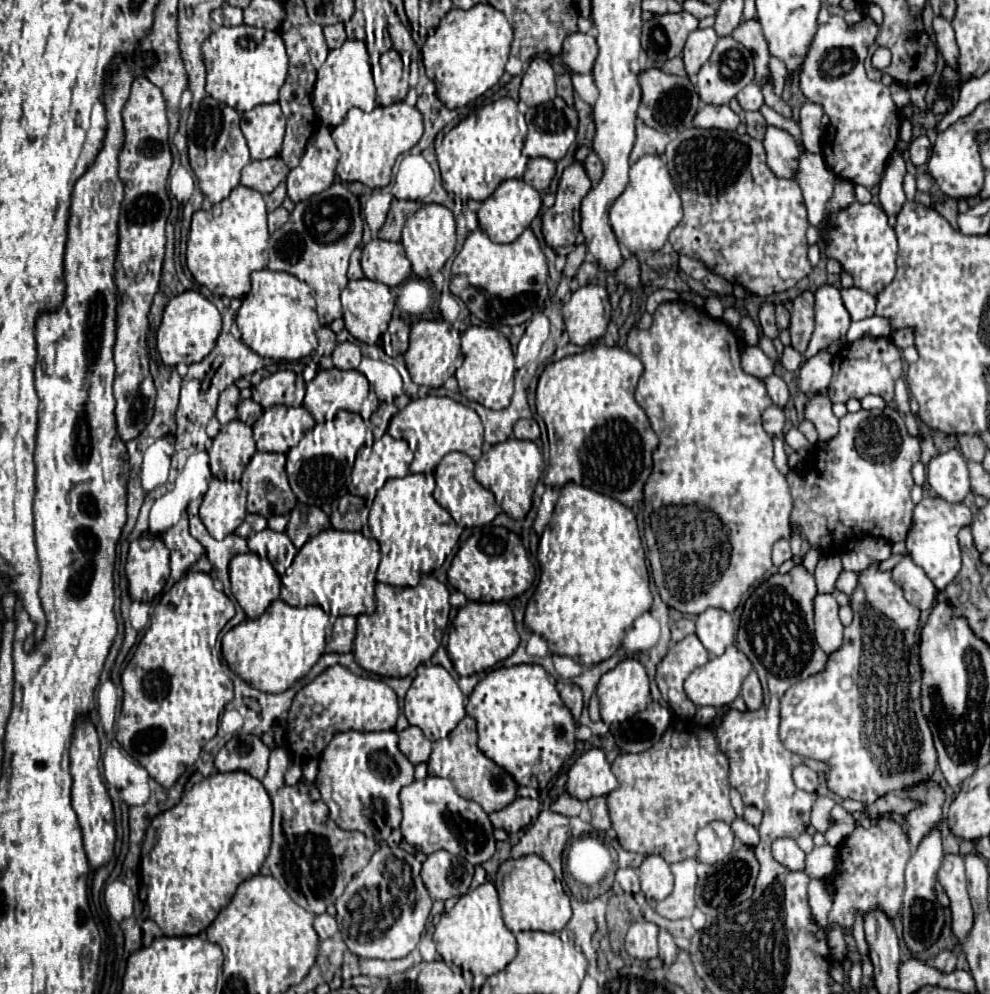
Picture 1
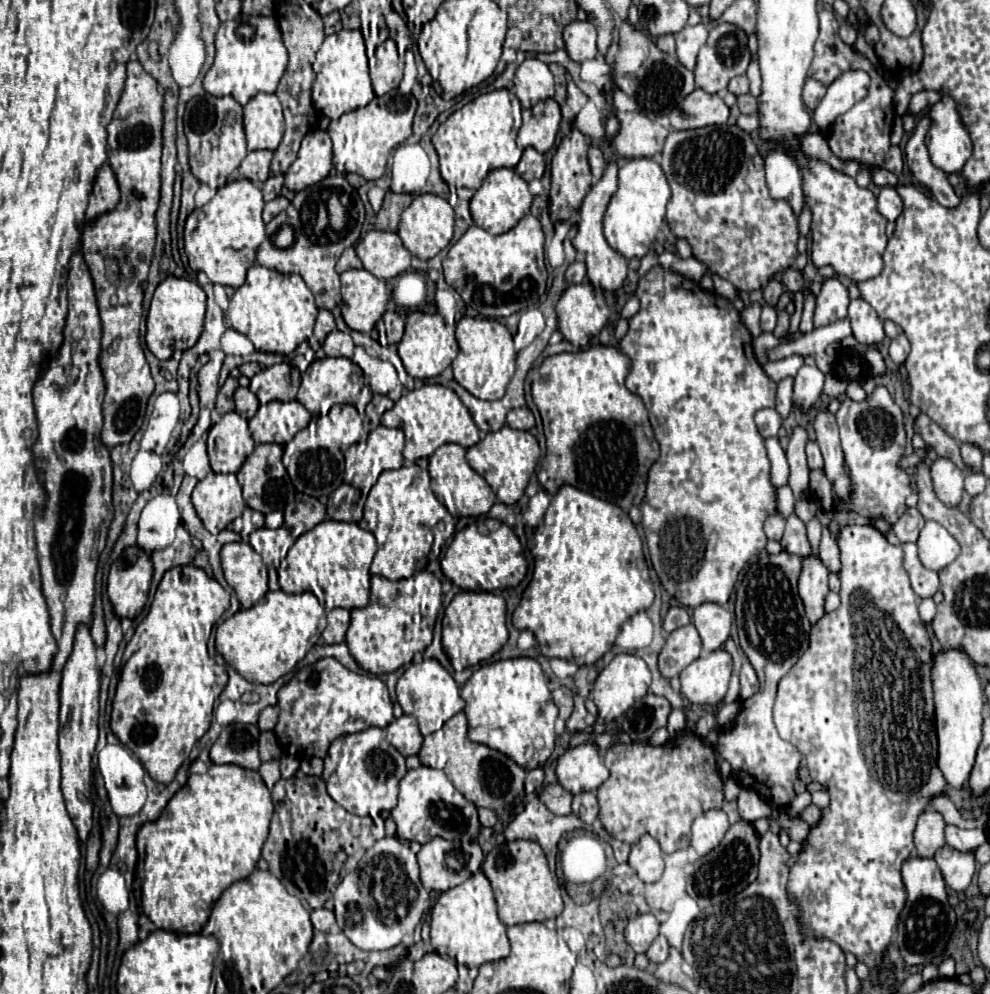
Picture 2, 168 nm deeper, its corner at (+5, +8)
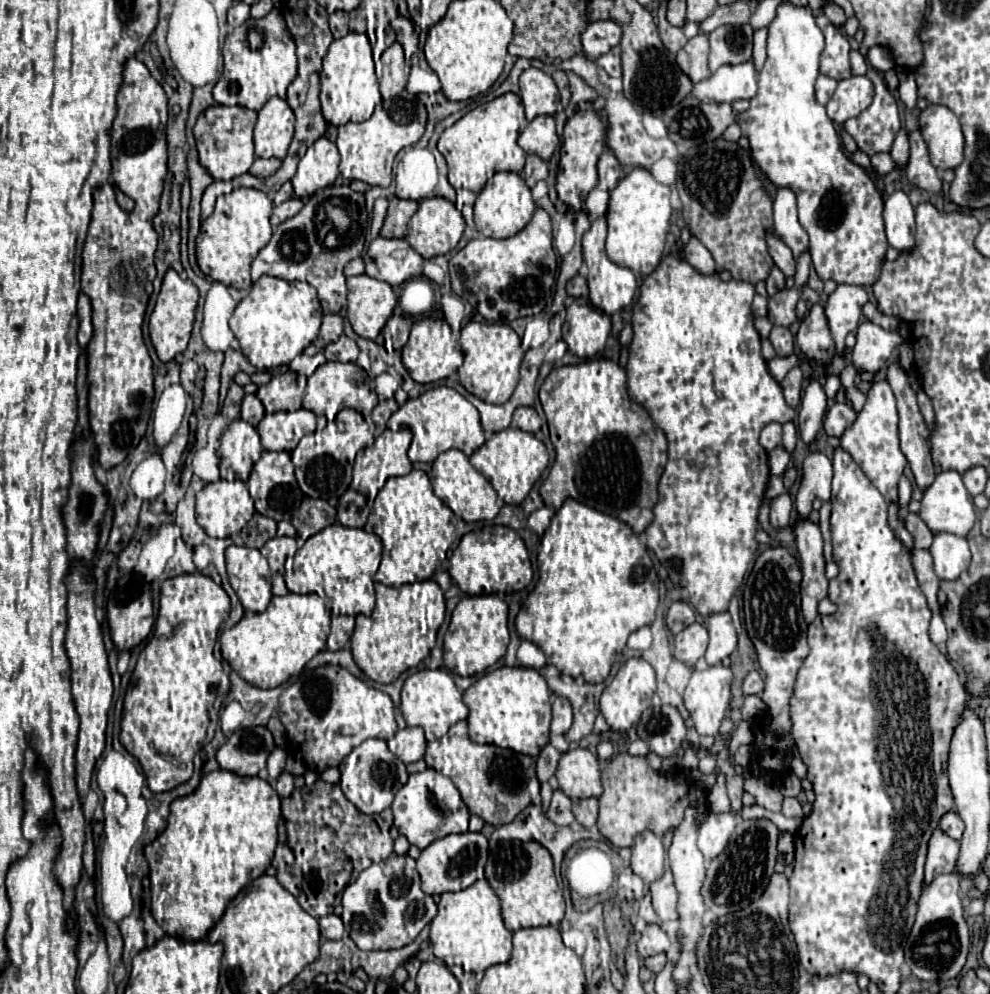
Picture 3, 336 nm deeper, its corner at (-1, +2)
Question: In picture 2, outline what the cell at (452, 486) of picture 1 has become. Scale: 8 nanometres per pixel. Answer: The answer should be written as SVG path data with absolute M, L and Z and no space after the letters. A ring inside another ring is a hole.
M442 444L432 454L428 470L432 478L432 492L452 516L480 516L494 506L496 494L486 484L486 480L470 468L470 464L466 462L466 450L460 444Z

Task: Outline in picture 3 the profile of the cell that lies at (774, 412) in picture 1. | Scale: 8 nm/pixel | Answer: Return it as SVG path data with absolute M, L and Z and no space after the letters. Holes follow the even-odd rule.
M778 422L768 424L768 426L762 430L762 434L760 434L760 446L762 446L766 452L770 452L770 450L774 450L776 446L780 446L780 440L782 440L782 426L780 426Z

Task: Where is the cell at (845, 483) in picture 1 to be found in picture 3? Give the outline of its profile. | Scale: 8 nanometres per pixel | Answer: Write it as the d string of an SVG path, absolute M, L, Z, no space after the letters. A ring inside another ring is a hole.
M874 380L868 390L868 400L862 412L858 412L856 422L842 434L840 438L842 450L846 450L854 462L864 470L870 482L882 492L882 496L890 500L898 500L898 480L906 466L906 456L900 450L898 440L898 412L896 398L886 380Z

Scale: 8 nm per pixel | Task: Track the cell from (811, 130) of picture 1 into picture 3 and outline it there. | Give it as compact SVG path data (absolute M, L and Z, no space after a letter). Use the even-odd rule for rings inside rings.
M820 74L818 80L816 80L816 100L820 104L826 104L830 100L830 96L834 94L836 86L838 86L838 82L834 78L830 78L826 74Z

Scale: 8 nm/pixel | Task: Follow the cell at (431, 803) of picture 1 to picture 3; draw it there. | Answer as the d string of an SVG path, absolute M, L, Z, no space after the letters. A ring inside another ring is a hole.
M426 768L424 772L416 772L408 776L406 786L398 790L392 802L392 814L394 814L394 826L398 828L398 832L406 836L408 842L418 846L420 850L424 850L434 840L444 838L448 834L468 832L470 812L462 802L458 788L452 784L450 778L442 776L432 768Z

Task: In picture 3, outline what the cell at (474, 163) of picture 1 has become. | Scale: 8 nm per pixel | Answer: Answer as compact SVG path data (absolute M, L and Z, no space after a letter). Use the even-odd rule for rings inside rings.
M502 94L482 106L476 106L466 116L462 116L456 124L446 128L438 140L438 150L448 162L450 168L450 184L458 188L466 188L472 192L480 192L486 180L500 172L520 172L526 162L526 152L518 146L518 134L528 125L524 118L524 106L518 94Z

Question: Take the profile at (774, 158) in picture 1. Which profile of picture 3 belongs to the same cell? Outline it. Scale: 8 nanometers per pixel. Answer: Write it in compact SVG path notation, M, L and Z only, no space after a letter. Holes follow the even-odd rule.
M778 190L774 198L774 232L792 250L794 260L808 250L808 234L798 222L796 196L790 190Z

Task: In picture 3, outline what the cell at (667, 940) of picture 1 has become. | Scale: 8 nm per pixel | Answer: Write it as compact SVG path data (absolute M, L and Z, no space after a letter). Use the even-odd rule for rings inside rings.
M656 954L656 956L650 956L644 960L644 966L654 974L658 974L664 968L664 964L666 964L666 954Z

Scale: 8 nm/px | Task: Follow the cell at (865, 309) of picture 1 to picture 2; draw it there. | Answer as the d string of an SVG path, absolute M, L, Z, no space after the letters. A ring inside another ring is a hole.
M864 298L850 300L848 316L850 316L850 322L852 322L854 338L856 338L860 344L874 344L874 342L884 340L882 322L880 322L880 318L876 316L874 308L872 308Z

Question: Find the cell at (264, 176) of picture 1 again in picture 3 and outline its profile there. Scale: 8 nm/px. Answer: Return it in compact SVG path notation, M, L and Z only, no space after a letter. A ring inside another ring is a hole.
M256 158L254 164L252 164L252 168L250 168L250 174L256 176L256 178L268 178L268 176L272 176L280 166L282 166L282 160L278 160L278 158L268 158L268 160Z

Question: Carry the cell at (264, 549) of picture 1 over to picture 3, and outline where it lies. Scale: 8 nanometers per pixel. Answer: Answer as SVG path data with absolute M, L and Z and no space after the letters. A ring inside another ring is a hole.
M272 538L260 549L268 559L270 570L272 570L272 592L276 596L288 594L288 588L284 584L284 562L288 556L296 553L296 538Z

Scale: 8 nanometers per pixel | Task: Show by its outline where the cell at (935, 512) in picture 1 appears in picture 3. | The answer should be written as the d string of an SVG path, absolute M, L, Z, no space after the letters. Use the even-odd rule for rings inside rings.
M936 534L930 546L934 572L940 580L954 580L970 564L970 548L966 538L954 534Z

